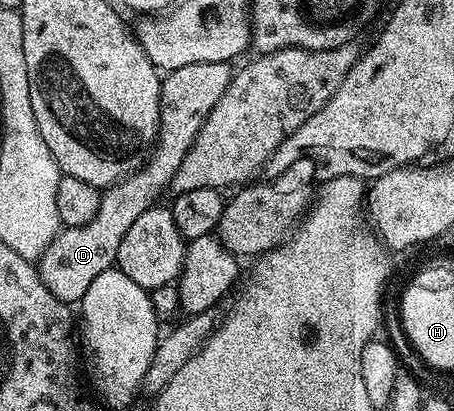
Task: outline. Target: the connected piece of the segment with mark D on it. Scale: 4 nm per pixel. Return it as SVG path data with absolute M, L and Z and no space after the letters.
M224 61L187 63L187 67L170 69L162 76L161 126L149 160L136 172L102 192L99 211L91 223L83 223L83 227L62 228L36 262L37 272L51 295L66 303L80 302L96 277L116 266L123 235L127 235L131 223L135 223L143 211L154 208L157 196L169 189L175 171L179 171L179 163L183 163L183 155L187 155L207 115L211 115L211 107L223 99L223 91L227 91L234 74L234 70L229 68Z

